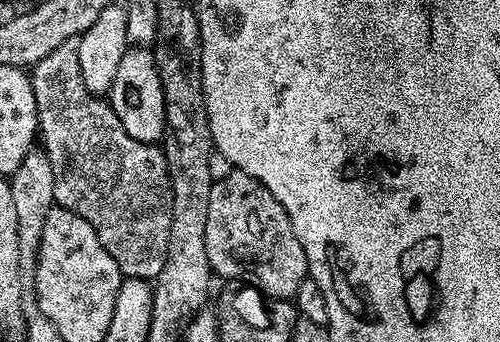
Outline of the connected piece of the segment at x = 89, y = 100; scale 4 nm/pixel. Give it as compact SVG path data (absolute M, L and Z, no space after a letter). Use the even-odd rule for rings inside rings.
M69 38L60 44L44 60L40 60L29 71L30 83L36 96L36 108L38 109L38 128L40 131L40 146L45 150L48 160L52 164L52 176L54 177L54 200L57 205L63 206L65 210L76 212L100 236L100 244L108 248L108 256L116 260L116 264L127 278L145 278L147 280L157 279L160 268L164 268L164 260L168 252L168 236L170 235L170 225L172 224L172 192L170 191L170 173L166 163L166 152L161 145L154 142L141 142L124 132L124 124L120 124L114 109L110 107L109 101L95 96L87 90L84 84L84 76L80 76L80 56L78 55L78 38Z

